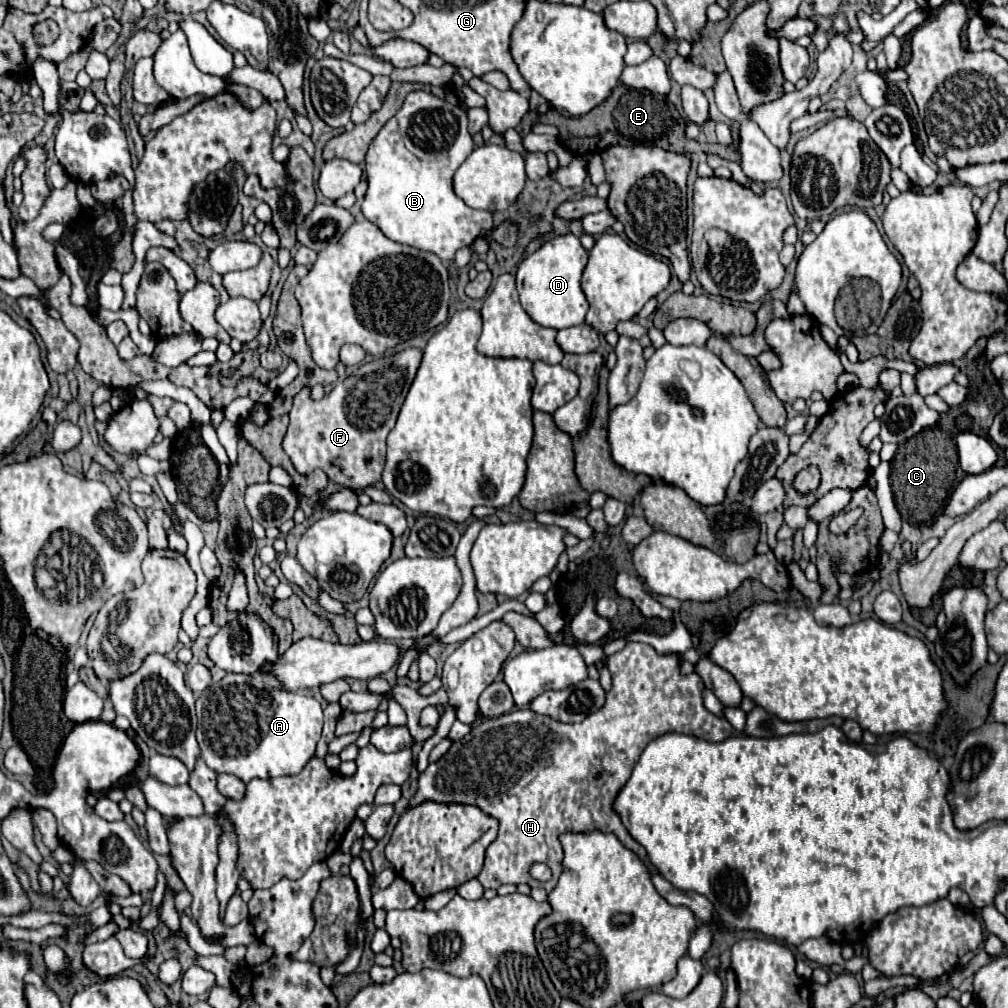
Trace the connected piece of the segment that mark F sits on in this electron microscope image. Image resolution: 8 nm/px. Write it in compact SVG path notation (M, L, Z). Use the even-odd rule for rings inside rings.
M406 348L398 354L366 362L316 402L310 400L308 390L302 390L294 398L288 432L282 442L294 468L300 474L322 468L334 484L350 490L380 482L386 462L386 436L396 424L398 412L420 368L422 354L420 348Z

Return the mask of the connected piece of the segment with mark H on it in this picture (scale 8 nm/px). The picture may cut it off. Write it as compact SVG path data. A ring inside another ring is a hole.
M630 642L620 652L608 656L608 670L612 674L612 690L606 694L606 704L590 714L578 724L564 724L550 716L540 716L526 710L512 710L498 718L484 718L472 724L470 734L462 740L456 740L450 750L434 764L430 764L418 778L418 792L410 804L420 804L424 800L434 802L460 802L480 806L486 814L498 818L500 830L498 838L488 846L484 868L478 874L478 882L484 888L498 890L502 884L528 884L542 886L546 892L552 892L558 876L562 872L562 844L560 836L566 832L612 832L618 840L640 856L642 862L648 860L646 850L628 834L618 814L612 810L612 802L618 790L628 782L634 764L638 762L642 750L666 732L678 734L696 734L708 742L722 742L734 734L734 728L728 720L714 716L704 708L702 694L704 682L696 672L680 672L682 656L680 654L658 654L652 646ZM532 862L544 862L552 870L552 880L538 882L528 874Z

